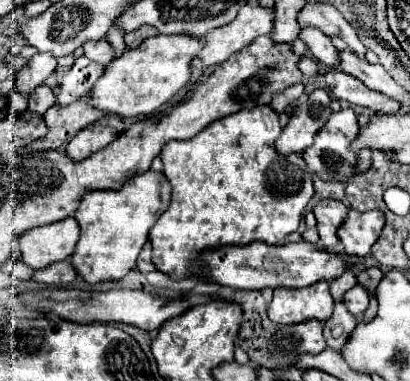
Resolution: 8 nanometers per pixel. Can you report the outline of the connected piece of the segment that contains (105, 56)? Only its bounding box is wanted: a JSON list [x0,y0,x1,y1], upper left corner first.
[83,40,113,64]

